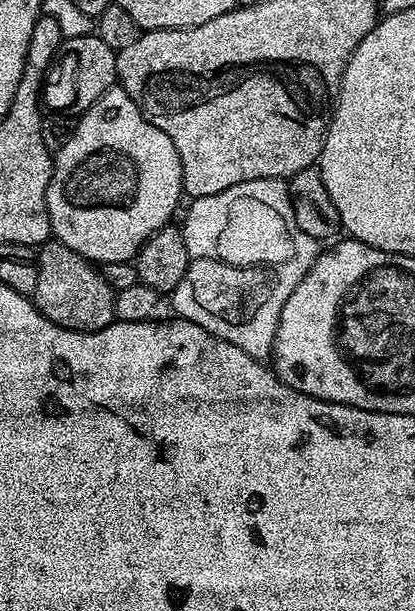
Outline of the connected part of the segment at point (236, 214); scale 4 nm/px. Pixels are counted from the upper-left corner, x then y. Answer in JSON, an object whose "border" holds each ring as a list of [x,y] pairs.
{"border":[[[261,178],[224,188],[216,196],[204,196],[189,203],[186,223],[180,229],[190,263],[186,278],[172,292],[172,310],[179,319],[200,324],[212,336],[236,344],[248,356],[259,360],[271,357],[278,317],[296,284],[307,274],[320,253],[319,243],[296,224],[290,203],[290,187],[280,178]]]}

